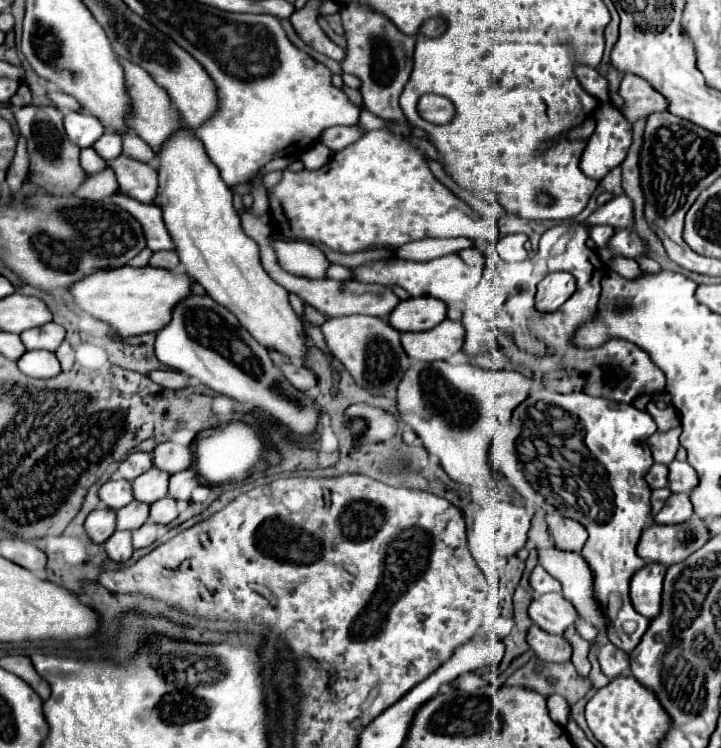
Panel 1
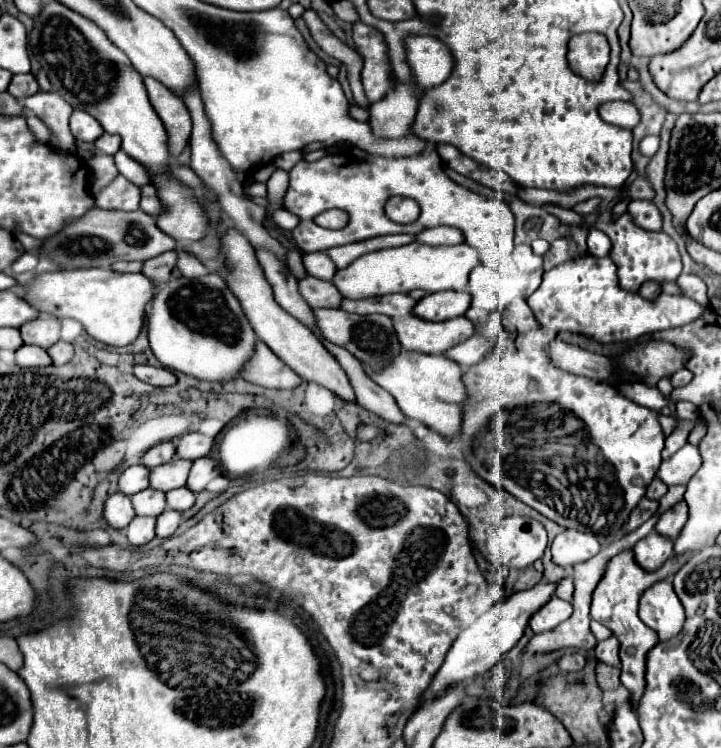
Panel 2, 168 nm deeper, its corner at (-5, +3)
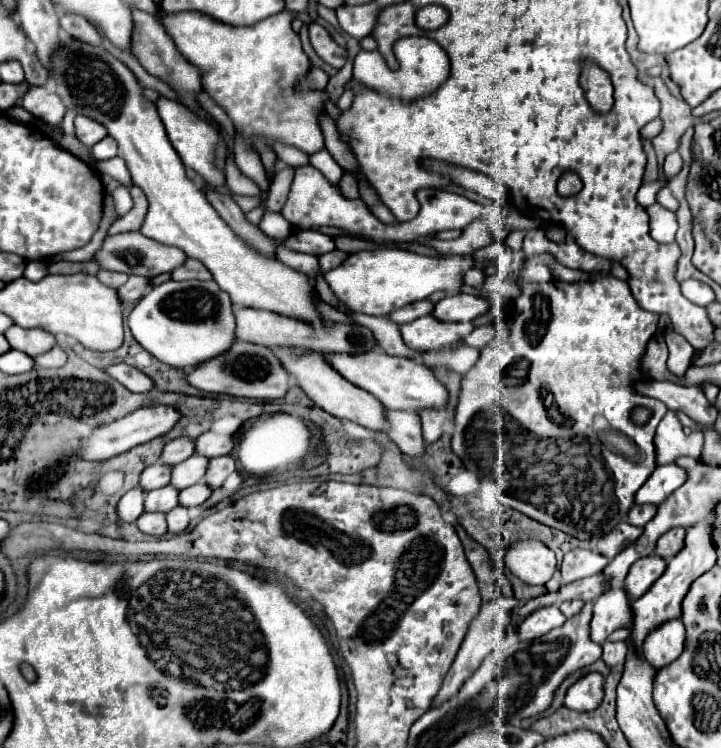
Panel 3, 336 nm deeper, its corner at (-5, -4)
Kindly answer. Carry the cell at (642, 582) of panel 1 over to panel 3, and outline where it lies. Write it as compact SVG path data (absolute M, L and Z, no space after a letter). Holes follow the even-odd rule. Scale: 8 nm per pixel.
M669 620L657 630L653 630L643 644L645 660L659 670L661 666L667 666L669 662L677 660L683 652L685 642L685 626L681 620Z

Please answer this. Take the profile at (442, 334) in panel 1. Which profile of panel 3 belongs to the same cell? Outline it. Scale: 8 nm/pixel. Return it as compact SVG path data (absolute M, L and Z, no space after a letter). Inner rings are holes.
M423 316L409 324L401 324L401 334L409 348L423 352L461 342L473 328L473 322L441 322L435 316Z

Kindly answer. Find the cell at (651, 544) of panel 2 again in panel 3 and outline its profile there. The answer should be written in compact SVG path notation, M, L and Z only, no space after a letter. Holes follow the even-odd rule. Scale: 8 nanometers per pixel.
M647 556L647 558L637 560L631 566L631 570L629 570L627 578L625 578L623 588L625 588L627 596L631 600L641 598L653 586L653 582L661 578L661 574L665 572L665 566L667 566L667 562L663 558L659 558L659 556Z

